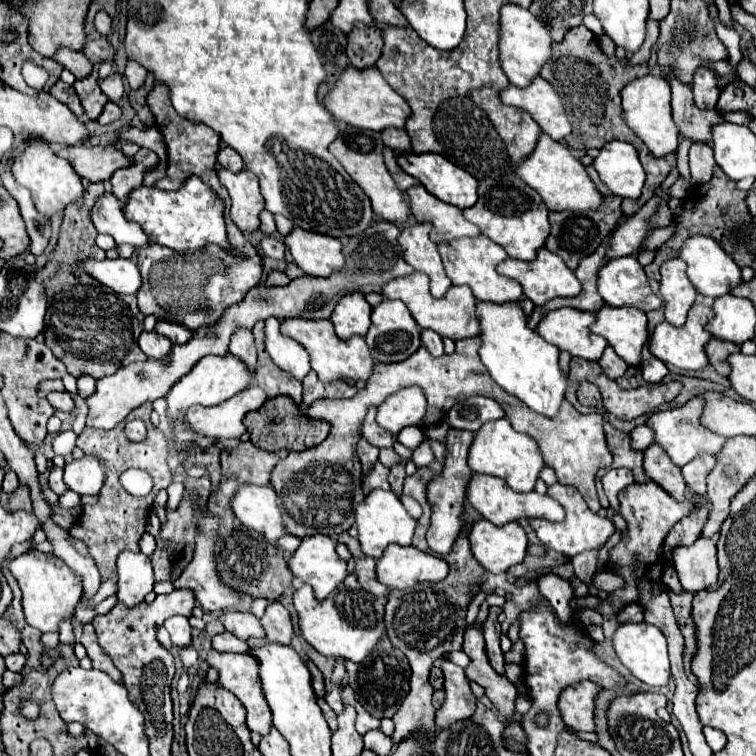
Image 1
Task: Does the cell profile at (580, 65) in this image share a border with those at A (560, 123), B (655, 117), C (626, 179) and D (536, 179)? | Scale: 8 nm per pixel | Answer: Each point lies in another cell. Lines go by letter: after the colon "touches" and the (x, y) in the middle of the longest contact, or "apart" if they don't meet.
A: touches (562, 103)
B: touches (628, 124)
C: touches (638, 159)
D: touches (569, 147)

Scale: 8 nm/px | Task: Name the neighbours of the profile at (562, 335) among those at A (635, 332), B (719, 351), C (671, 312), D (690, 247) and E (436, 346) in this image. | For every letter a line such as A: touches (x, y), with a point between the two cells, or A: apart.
A: touches (597, 333)
B: apart
C: apart
D: apart
E: apart

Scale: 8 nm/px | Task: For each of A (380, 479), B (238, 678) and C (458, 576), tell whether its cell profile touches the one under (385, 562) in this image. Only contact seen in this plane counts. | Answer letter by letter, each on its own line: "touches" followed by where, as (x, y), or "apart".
A: apart
B: apart
C: touches (427, 582)

